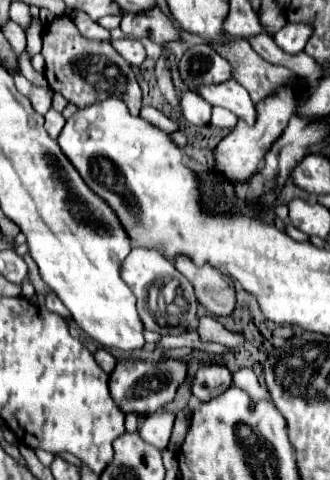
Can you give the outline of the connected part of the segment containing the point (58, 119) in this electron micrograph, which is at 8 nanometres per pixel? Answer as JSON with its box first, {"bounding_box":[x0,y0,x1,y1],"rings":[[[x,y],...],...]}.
{"bounding_box":[44,108,64,138],"rings":[[[50,108],[48,112],[46,112],[46,122],[44,122],[44,128],[46,128],[46,132],[52,136],[52,138],[58,138],[58,134],[60,134],[60,130],[62,130],[62,126],[64,126],[64,116],[58,112],[58,110],[54,110],[54,108]]]}

